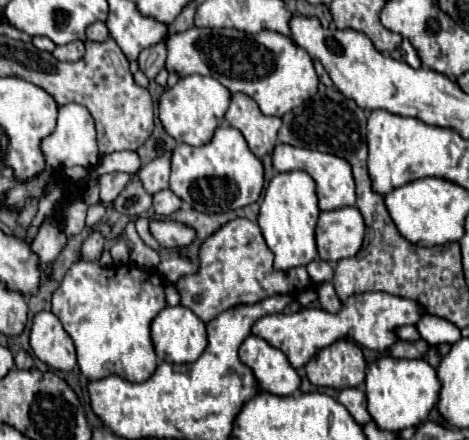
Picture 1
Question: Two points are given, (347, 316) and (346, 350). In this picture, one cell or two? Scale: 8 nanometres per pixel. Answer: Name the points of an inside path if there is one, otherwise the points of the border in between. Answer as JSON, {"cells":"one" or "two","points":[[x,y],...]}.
{"cells":"two","points":[[304,369],[309,360],[319,350],[331,346],[337,340],[349,339],[362,347]]}

